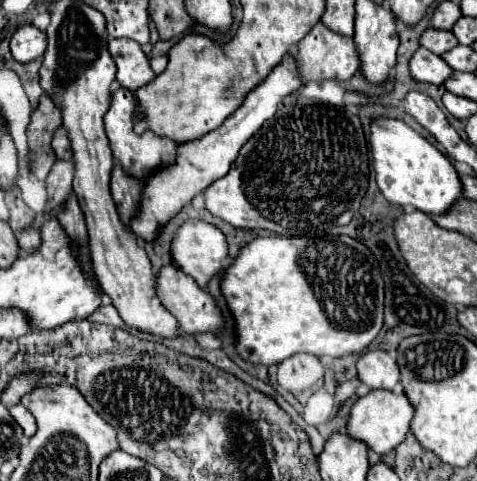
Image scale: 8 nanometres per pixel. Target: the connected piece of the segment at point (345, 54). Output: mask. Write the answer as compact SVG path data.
M317 22L311 32L297 44L295 52L299 72L303 74L305 82L321 82L321 80L347 80L351 78L359 68L359 54L355 48L353 38L341 36L333 30L329 30L323 22Z

